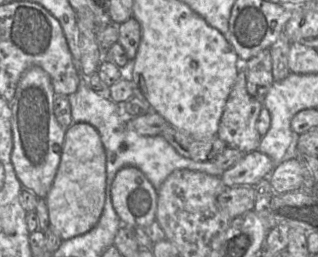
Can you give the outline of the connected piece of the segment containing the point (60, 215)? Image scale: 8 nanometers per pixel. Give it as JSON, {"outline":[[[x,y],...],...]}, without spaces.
{"outline":[[[86,122],[72,123],[65,131],[61,161],[45,197],[51,229],[63,241],[96,226],[105,205],[106,178],[106,152],[99,132]]]}

